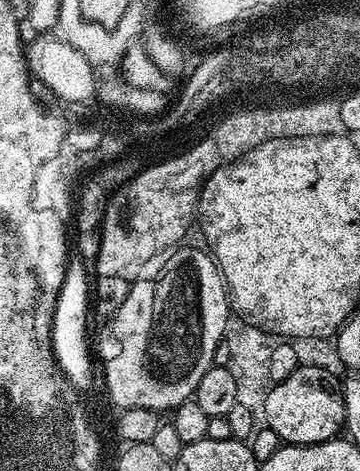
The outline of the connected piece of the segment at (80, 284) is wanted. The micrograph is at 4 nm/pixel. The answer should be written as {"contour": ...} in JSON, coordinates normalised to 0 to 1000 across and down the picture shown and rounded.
{"contour":[[[217,533],[189,544],[167,605],[169,622],[161,626],[161,643],[144,665],[150,690],[142,694],[136,722],[142,745],[194,820],[225,839],[239,839],[256,826],[264,805],[269,813],[242,724],[242,673],[253,669],[253,575],[239,544]]]}

